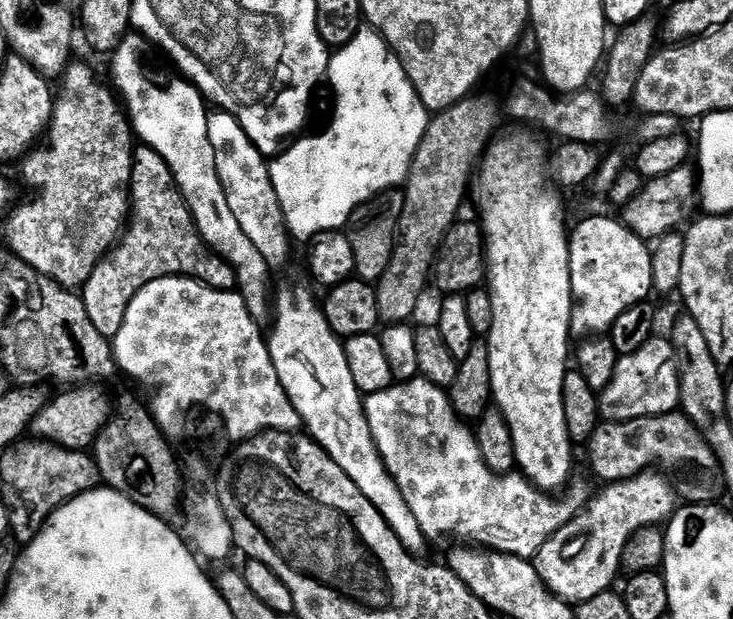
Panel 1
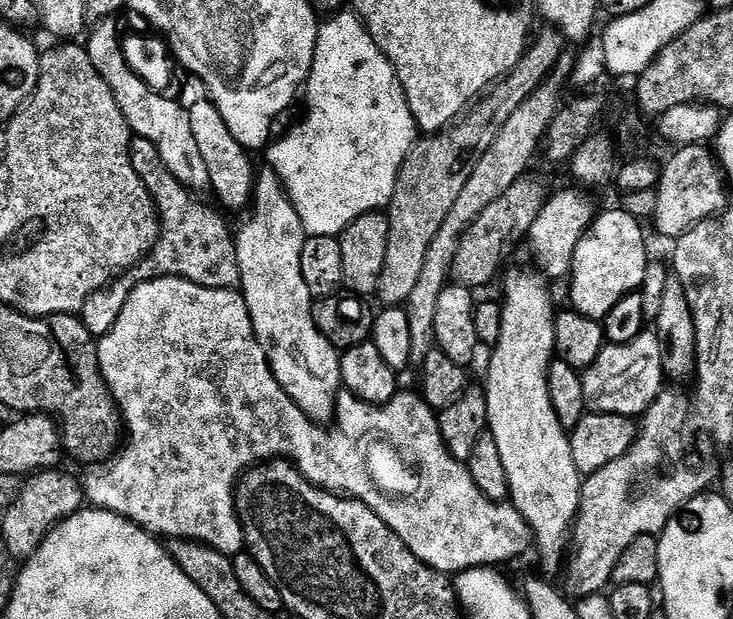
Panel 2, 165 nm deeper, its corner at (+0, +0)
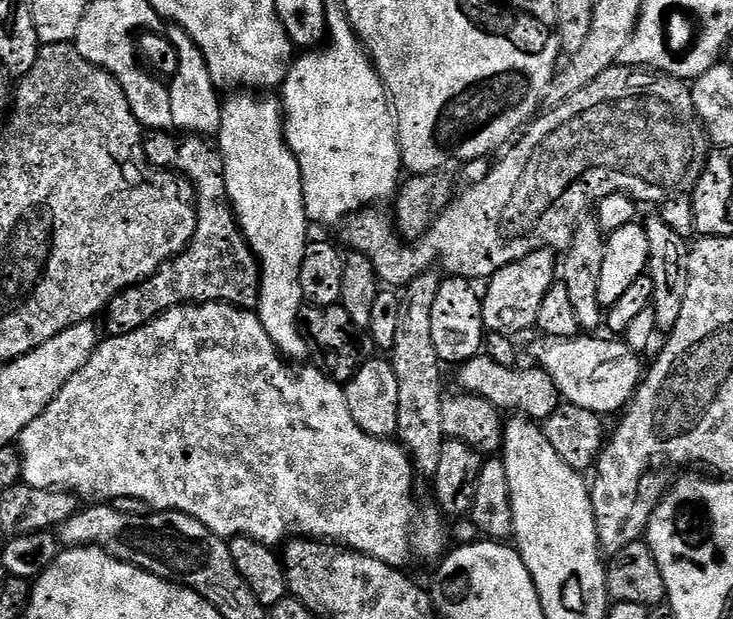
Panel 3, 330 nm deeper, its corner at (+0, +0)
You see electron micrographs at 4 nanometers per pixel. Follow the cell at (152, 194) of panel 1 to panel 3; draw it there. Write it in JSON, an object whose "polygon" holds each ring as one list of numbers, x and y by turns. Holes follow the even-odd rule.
{"polygon":[[152,130,145,135,144,153,153,168,178,172,190,181,196,192,196,229,194,238,183,252,161,264,153,276,147,276,139,284,131,284,125,292,112,299,106,309,108,324,113,333,133,332,156,320,164,312,177,308,180,304,218,304,227,302,235,308,256,310,260,307,260,262,252,252,248,239,236,221,232,202,228,197,224,181,224,162,217,145,211,139,195,134,181,134,176,130]]}

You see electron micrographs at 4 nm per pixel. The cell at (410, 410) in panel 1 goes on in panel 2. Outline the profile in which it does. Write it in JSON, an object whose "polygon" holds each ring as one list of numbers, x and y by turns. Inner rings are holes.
{"polygon":[[159,276,156,280,147,280,132,291,130,298,126,298,126,306,122,306,122,314,118,314,118,322,104,336,99,337,96,345,100,373,104,385,120,413,123,431,126,433,126,443,104,463,91,465,89,471,82,477,82,491,84,499,91,507,101,508,107,512,116,512,127,520,134,521,141,528,152,533,157,538,177,538,180,540,199,540,202,544,209,544,224,556,239,556,246,548,246,528,242,523,242,516,236,513,236,483,249,470,255,469,259,460,271,462,277,458,295,464,309,482,325,492,335,492,344,498,360,500,382,522,386,522,406,542,406,546,417,556,422,563,434,570,445,574,459,574,471,568,485,566,504,566,507,560,523,554,533,543,532,529,522,518,520,511,512,507,511,503,491,500,474,486,474,478,470,474,467,463,455,460,446,450,440,433,440,422,437,413,419,395,404,396,397,394,386,406,366,404,358,399,353,392,344,390,336,397,334,417,336,425,327,432,319,428,313,417,307,416,297,404,282,390,282,386,274,378,272,368,268,365,268,353,258,342,256,331,252,328,250,310,246,306,243,295,230,288,203,288,181,276]]}

